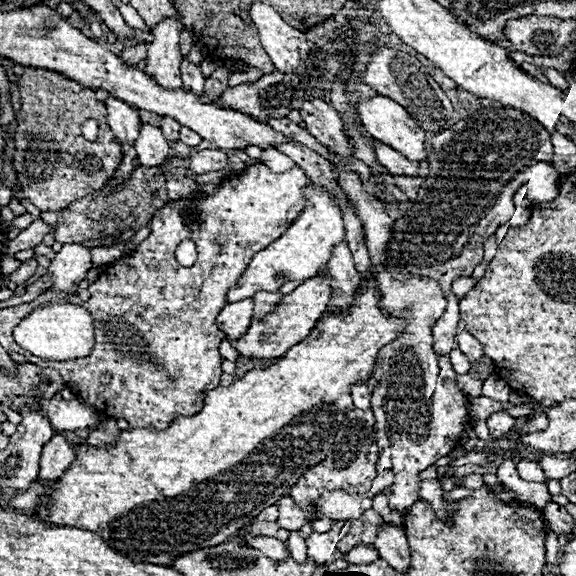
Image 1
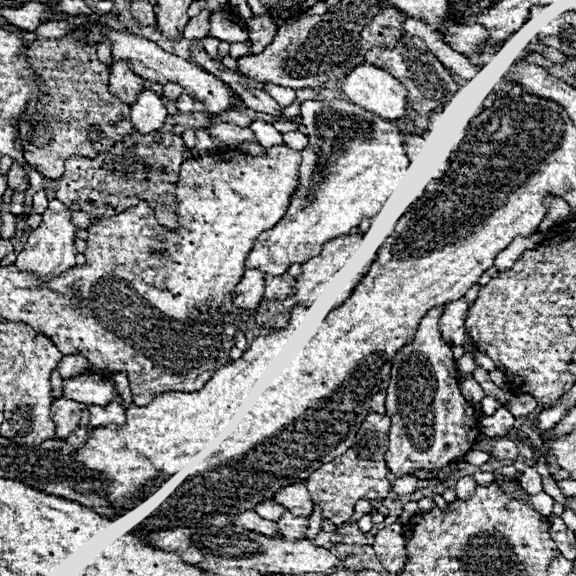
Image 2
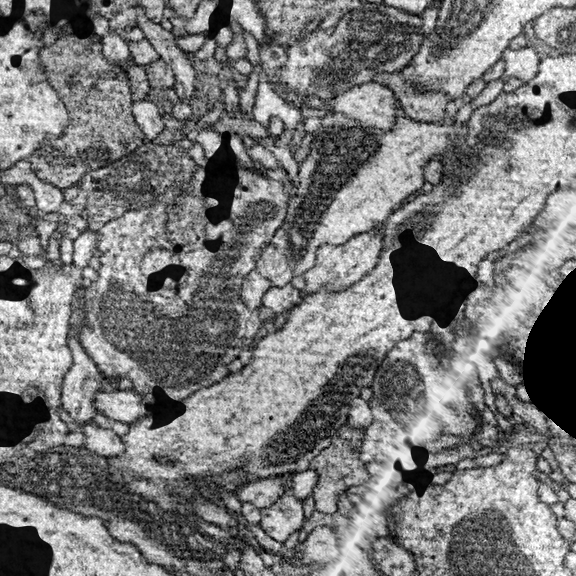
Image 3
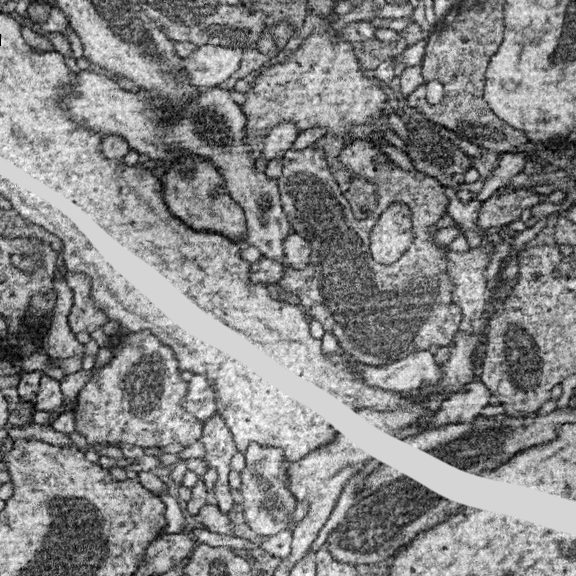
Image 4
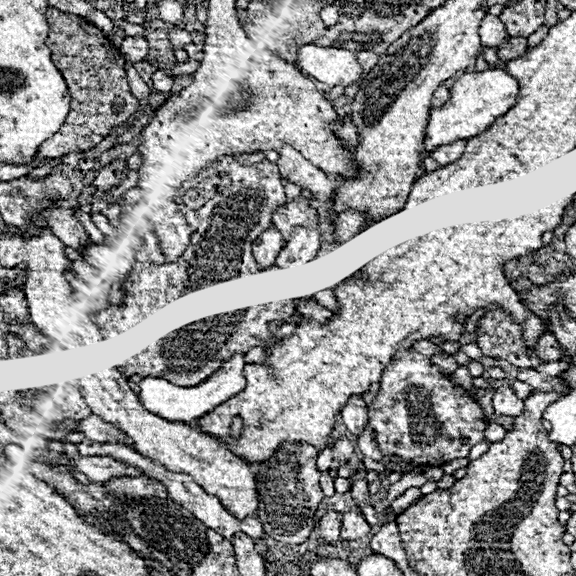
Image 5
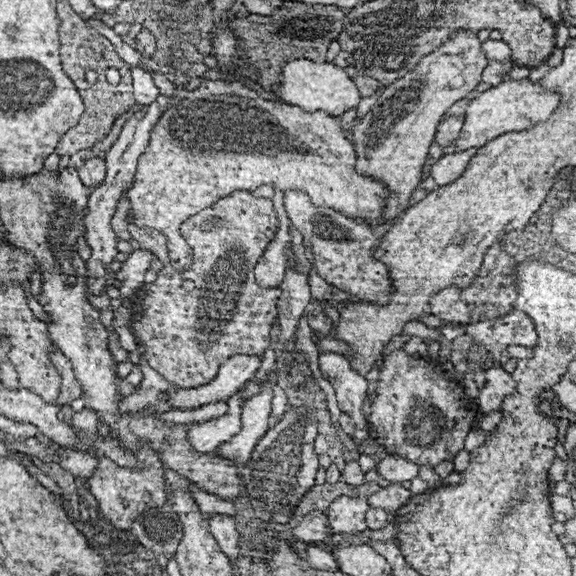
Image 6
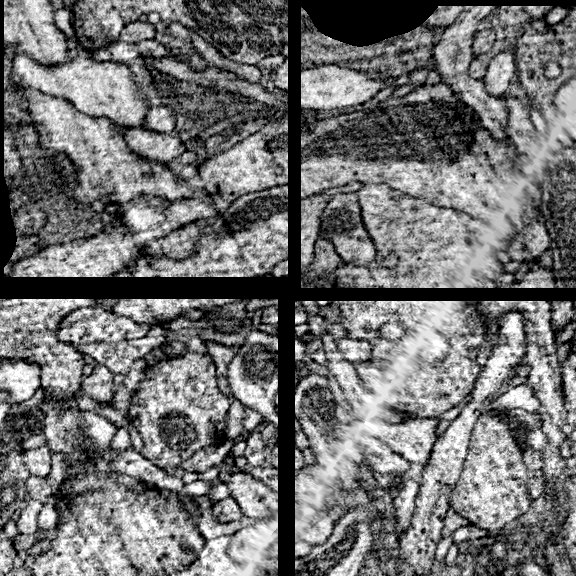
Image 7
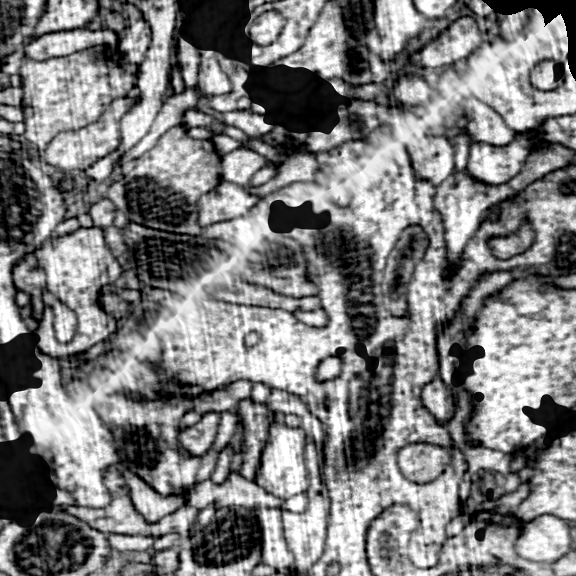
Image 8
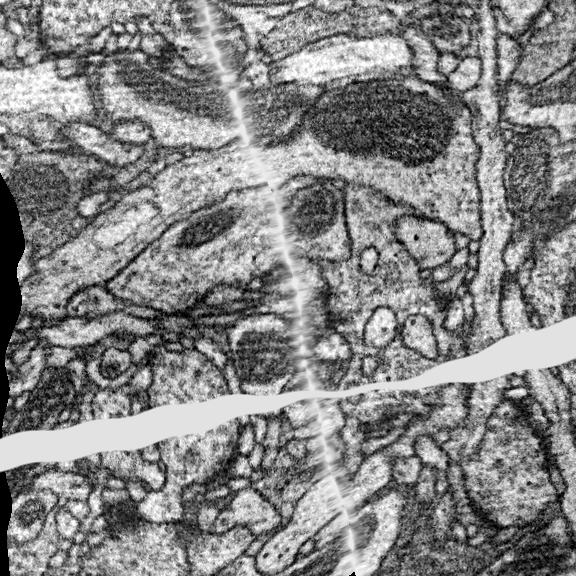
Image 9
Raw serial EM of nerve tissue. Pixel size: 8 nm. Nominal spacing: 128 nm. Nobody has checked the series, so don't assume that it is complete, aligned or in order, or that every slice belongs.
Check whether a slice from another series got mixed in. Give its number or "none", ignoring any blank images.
8

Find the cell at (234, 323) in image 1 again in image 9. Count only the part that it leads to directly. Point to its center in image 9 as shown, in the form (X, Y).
(317, 219)

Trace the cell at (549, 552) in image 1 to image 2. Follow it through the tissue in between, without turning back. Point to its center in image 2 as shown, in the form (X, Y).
(558, 568)

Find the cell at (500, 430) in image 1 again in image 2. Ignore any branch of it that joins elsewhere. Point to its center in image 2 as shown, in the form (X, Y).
(499, 425)

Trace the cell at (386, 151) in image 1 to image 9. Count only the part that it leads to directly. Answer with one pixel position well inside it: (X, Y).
(85, 136)

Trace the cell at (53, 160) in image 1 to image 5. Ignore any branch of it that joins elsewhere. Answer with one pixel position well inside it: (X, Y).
(95, 72)

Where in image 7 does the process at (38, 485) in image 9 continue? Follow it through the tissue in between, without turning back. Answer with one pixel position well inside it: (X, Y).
(38, 488)

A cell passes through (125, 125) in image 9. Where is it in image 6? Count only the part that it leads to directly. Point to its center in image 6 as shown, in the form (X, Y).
(449, 130)

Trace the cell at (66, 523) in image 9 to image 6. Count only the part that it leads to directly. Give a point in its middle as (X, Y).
(559, 503)

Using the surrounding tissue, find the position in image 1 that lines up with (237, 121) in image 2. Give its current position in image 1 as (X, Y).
(234, 148)

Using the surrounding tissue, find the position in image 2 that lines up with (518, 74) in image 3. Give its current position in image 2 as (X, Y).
(527, 74)

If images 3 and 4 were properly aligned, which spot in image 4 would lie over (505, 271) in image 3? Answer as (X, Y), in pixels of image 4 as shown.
(45, 255)

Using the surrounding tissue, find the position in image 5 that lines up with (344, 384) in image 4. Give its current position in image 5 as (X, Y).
(225, 413)

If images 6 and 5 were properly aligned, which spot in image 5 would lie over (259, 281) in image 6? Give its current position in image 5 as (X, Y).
(256, 252)

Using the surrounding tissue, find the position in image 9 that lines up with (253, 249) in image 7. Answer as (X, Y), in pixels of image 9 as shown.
(240, 250)

